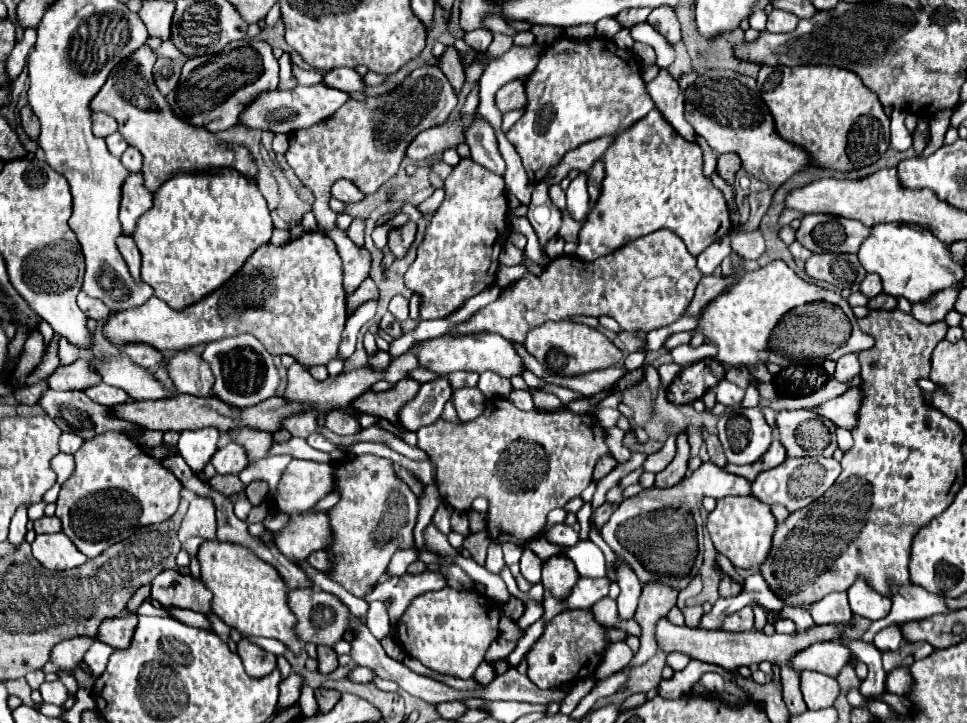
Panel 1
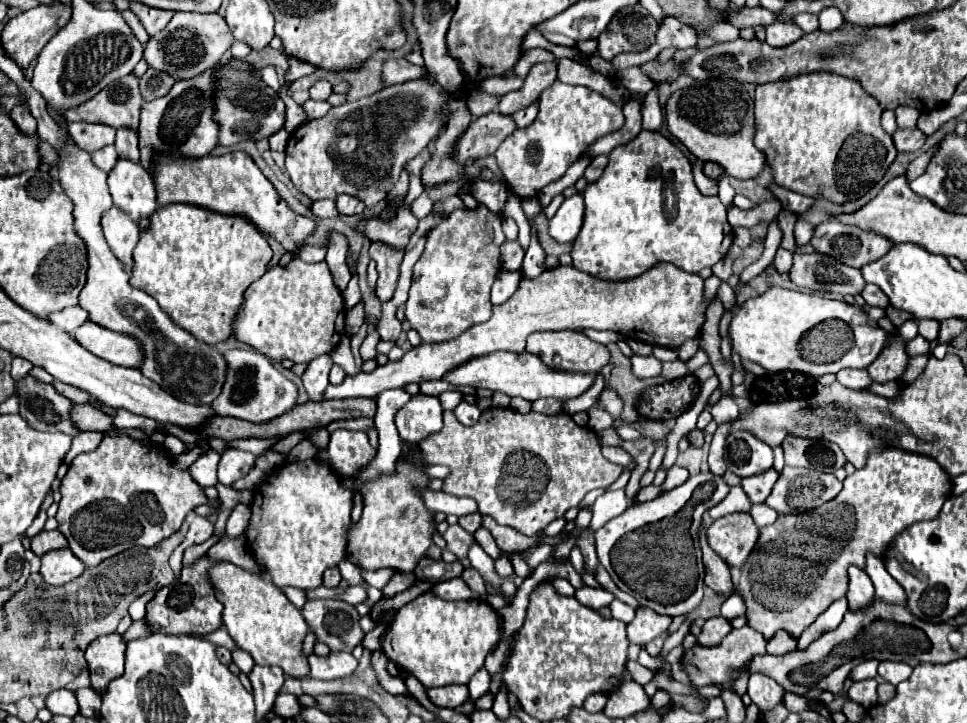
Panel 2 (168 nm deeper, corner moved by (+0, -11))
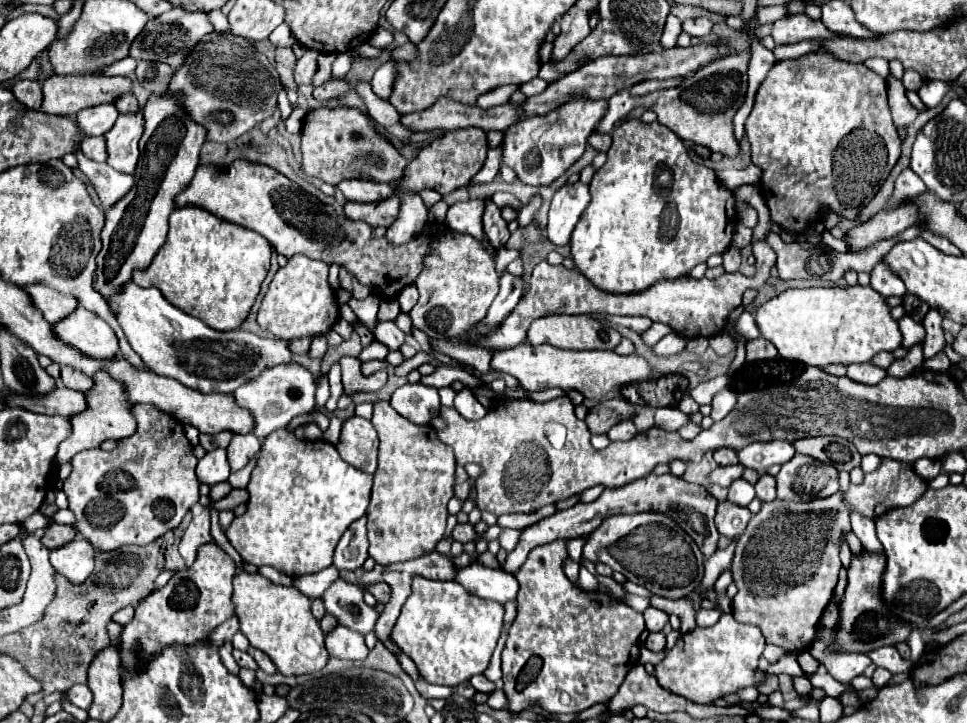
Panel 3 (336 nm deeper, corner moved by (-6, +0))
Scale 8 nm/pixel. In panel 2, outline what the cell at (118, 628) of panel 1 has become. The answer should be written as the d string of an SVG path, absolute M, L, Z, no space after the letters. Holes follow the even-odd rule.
M120 634L100 636L86 650L86 662L92 674L92 688L104 692L108 682L124 672L126 640Z

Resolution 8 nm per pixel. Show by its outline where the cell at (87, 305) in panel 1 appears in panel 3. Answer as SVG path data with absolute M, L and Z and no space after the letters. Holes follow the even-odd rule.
M34 283L34 285L22 285L22 289L30 295L32 305L40 313L44 313L46 321L50 321L50 323L64 319L78 305L78 299L76 297L70 297L66 293L58 293L56 289L50 289L46 285Z

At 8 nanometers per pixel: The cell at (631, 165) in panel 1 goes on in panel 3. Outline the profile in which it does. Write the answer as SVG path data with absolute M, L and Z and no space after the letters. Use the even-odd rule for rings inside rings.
M632 119L612 131L608 161L592 177L590 195L592 201L572 231L570 253L576 269L592 285L614 295L642 293L656 281L686 275L710 255L724 253L736 227L734 193L716 181L712 169L694 163L682 139L656 121L644 125L640 119Z

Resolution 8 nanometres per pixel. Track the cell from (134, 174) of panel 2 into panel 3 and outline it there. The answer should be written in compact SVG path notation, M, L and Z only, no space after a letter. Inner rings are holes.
M142 111L138 113L120 113L118 121L114 123L114 127L110 129L110 133L106 133L106 151L108 151L108 159L106 163L122 173L132 175L140 157L140 149L138 149L138 141L142 137L142 129L144 129L144 121L142 121Z

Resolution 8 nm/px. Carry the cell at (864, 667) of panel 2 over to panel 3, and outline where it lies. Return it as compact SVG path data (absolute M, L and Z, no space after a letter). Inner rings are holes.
M814 641L810 655L826 669L826 673L842 683L850 683L872 663L868 655L862 653L836 653L836 649L832 649L832 645L826 645L824 641Z

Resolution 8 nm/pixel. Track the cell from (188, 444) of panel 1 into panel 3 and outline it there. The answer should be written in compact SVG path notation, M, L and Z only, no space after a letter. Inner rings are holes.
M214 449L208 451L196 467L196 477L204 485L216 485L222 481L228 481L230 477L230 465L226 459L226 449Z

